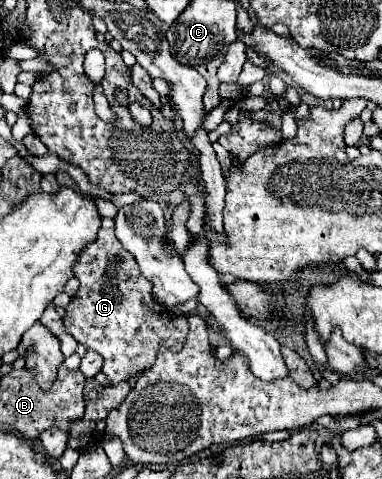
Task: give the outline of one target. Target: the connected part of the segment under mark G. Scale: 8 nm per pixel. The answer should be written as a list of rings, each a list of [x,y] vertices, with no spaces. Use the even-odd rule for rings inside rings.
[[[99,230],[99,238],[79,256],[75,276],[79,280],[79,292],[65,308],[63,326],[77,342],[103,356],[103,372],[111,384],[129,380],[151,368],[161,346],[169,346],[169,350],[183,348],[189,322],[173,316],[153,300],[151,282],[141,274],[135,258],[117,242],[113,230]]]

